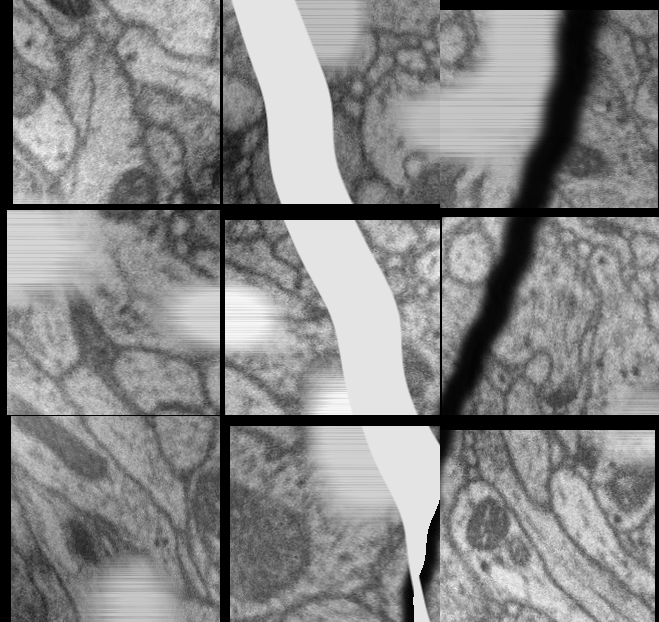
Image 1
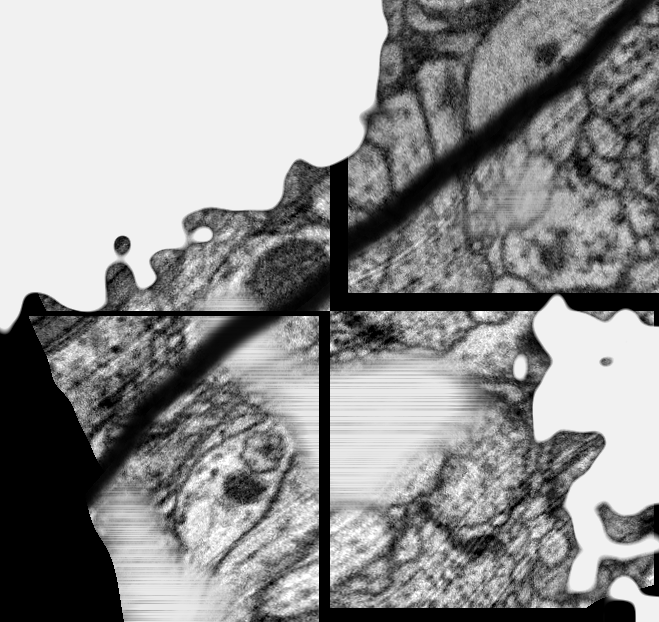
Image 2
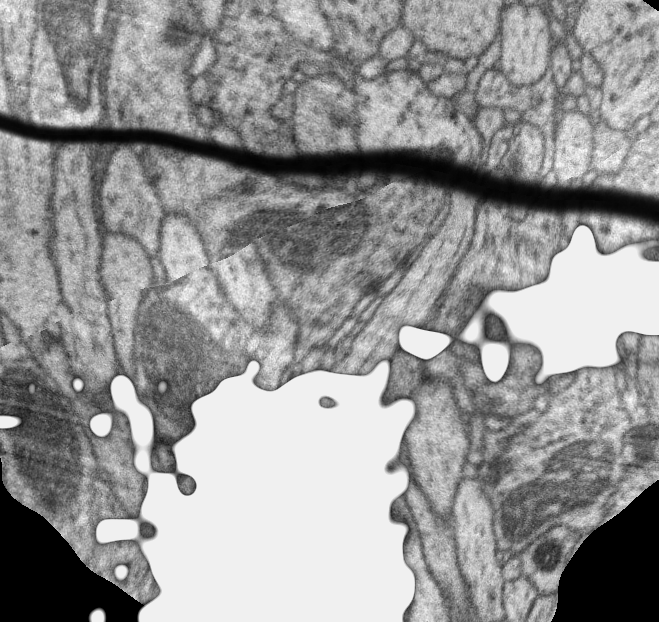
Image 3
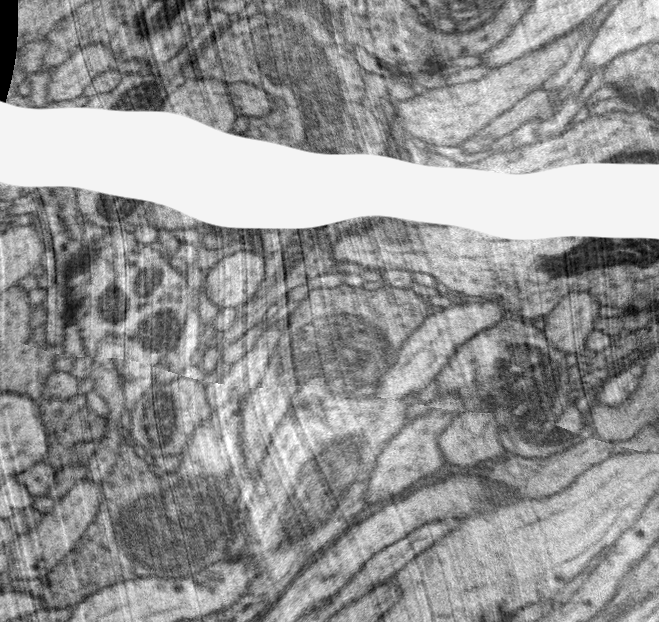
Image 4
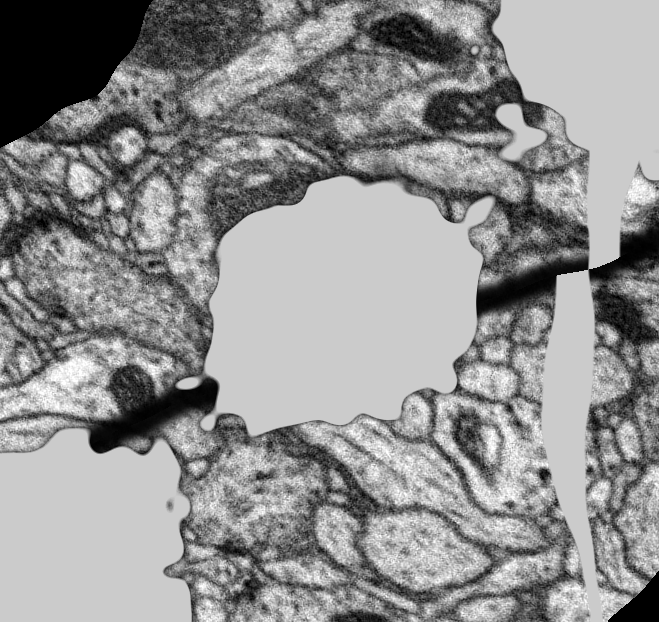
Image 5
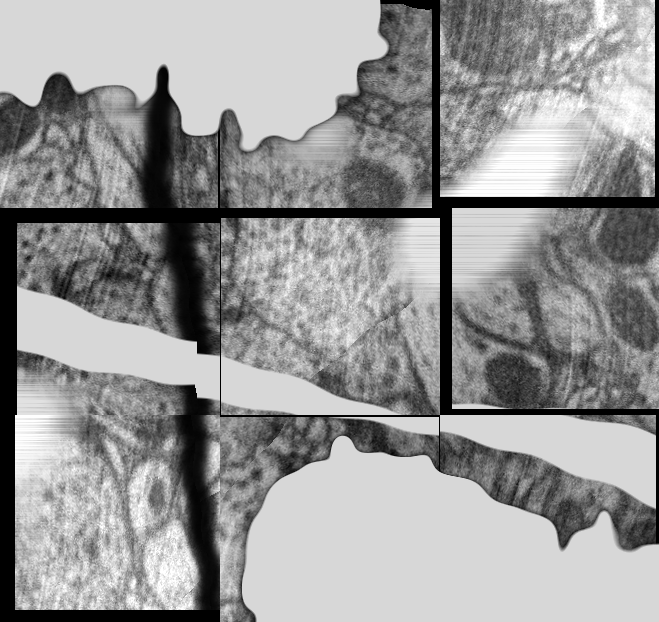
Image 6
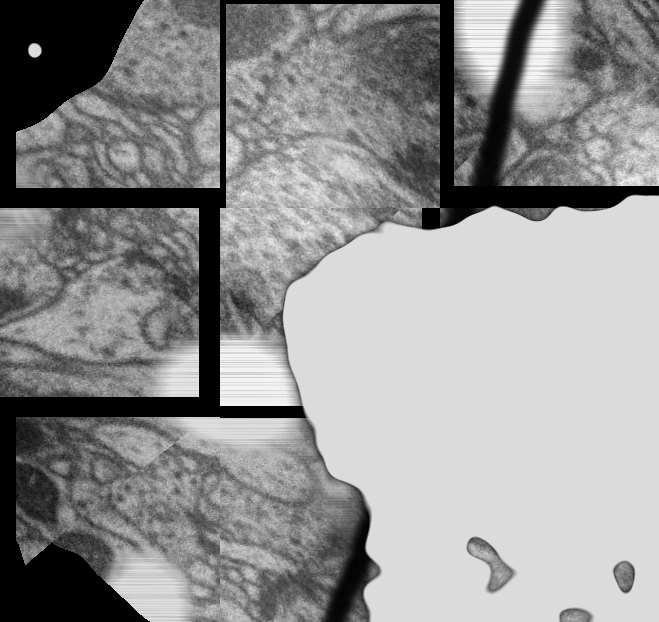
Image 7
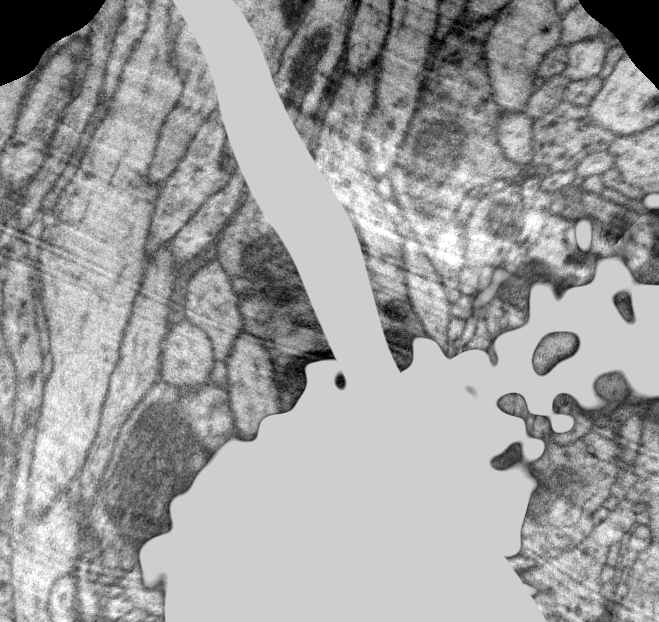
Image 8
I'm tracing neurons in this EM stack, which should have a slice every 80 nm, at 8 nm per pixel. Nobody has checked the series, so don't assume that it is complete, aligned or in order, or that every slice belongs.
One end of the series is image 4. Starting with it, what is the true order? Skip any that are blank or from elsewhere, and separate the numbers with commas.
4, 8, 3, 1, 5, 2, 6, 7

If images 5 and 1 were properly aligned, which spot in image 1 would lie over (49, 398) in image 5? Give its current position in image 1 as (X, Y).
(539, 584)

